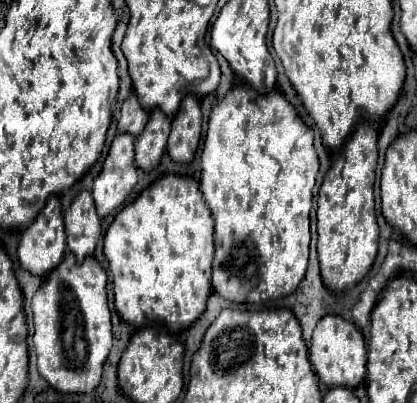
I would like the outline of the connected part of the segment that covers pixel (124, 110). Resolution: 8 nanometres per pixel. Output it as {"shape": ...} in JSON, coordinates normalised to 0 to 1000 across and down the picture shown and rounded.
{"shape":[[[314,233],[295,263],[290,263],[290,288],[285,288],[285,323],[290,328],[309,328],[319,337],[333,337],[338,323],[348,318],[357,283],[338,268],[333,248],[324,233]]]}

